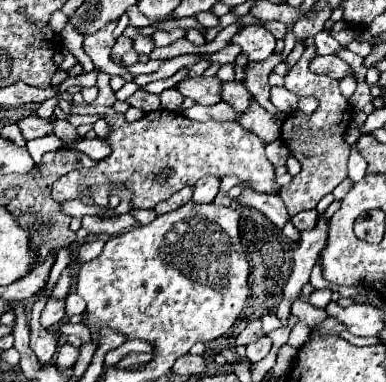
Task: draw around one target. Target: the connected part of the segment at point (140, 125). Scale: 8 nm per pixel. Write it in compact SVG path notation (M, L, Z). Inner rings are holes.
M99 73L97 89L99 89L99 95L97 95L97 99L93 103L72 104L71 114L101 115L107 121L109 135L103 141L111 147L111 155L101 159L101 161L97 161L97 165L91 167L91 169L75 169L75 171L69 171L67 175L63 175L61 179L57 179L53 183L53 193L51 193L55 201L63 203L67 199L79 199L81 195L87 195L87 197L93 197L95 205L107 207L111 191L117 187L117 189L129 189L133 193L131 205L135 209L153 209L157 203L169 199L173 193L177 193L185 185L193 185L197 179L207 177L207 175L213 175L213 177L235 175L247 187L251 187L253 191L259 191L259 193L279 193L279 187L275 183L275 169L273 169L273 165L265 157L263 143L259 143L259 137L251 135L251 131L243 131L243 127L237 121L217 123L215 119L209 119L205 123L197 123L197 121L187 119L181 113L159 109L159 111L151 111L151 113L143 115L141 119L129 123L123 113L117 113L113 109L115 95L113 95L113 89L109 85L109 75L107 73Z

